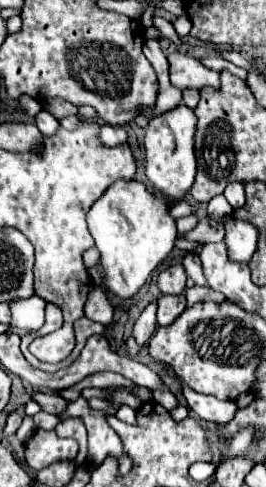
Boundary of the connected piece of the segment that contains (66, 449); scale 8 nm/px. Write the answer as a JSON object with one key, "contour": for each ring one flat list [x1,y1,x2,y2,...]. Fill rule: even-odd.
{"contour":[[36,430,26,442,26,462,34,470,44,470,60,460,74,460,76,454,78,442,72,438,58,438,54,430]]}

